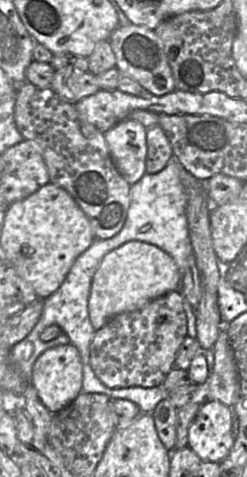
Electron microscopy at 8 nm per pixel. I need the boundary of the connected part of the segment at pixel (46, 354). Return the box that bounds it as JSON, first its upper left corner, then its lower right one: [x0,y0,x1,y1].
[31,343,83,414]

